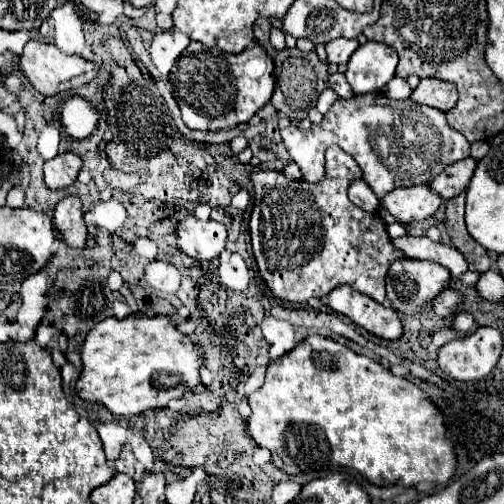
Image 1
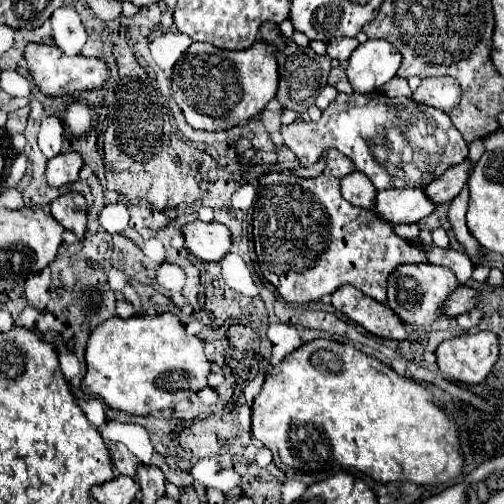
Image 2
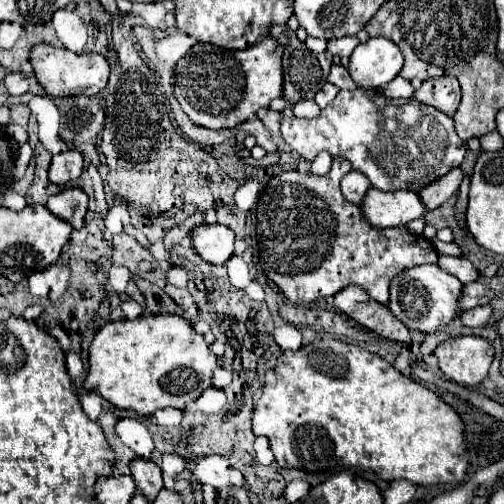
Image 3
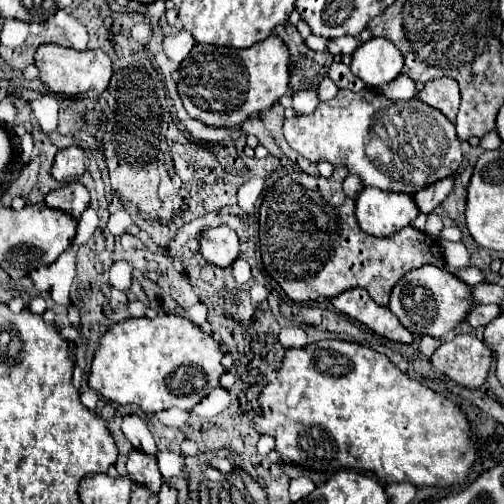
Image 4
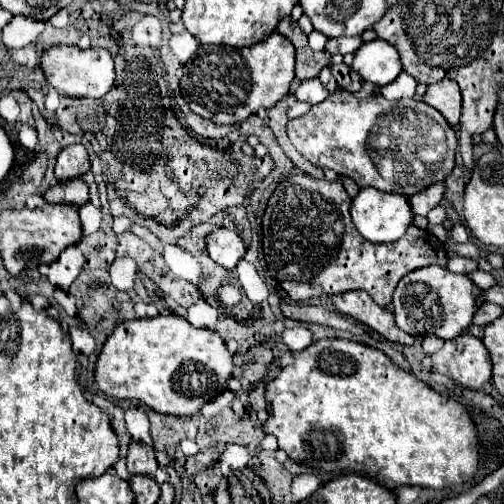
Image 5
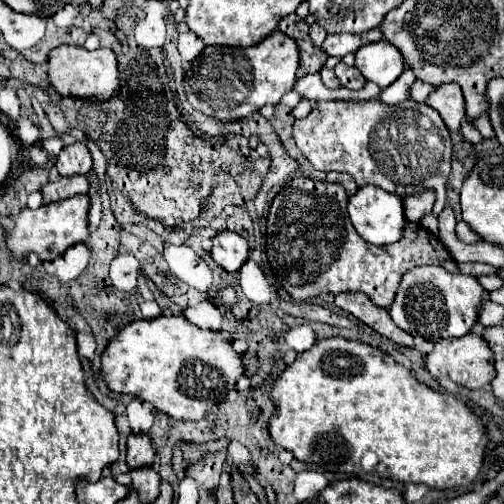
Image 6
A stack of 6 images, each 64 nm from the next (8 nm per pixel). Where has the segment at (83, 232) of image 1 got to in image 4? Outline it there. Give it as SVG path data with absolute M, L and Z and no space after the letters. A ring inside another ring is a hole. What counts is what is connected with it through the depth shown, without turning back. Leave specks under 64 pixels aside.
M70 182L46 196L46 206L58 208L66 214L70 214L74 220L80 220L82 212L88 208L90 194L80 182Z

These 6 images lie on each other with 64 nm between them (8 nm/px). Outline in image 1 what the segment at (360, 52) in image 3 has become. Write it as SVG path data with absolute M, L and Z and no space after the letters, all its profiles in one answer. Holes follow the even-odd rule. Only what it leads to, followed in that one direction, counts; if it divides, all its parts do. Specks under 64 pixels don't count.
M366 42L352 54L348 62L348 84L352 86L354 94L378 92L394 76L396 64L398 54L394 48L380 42Z

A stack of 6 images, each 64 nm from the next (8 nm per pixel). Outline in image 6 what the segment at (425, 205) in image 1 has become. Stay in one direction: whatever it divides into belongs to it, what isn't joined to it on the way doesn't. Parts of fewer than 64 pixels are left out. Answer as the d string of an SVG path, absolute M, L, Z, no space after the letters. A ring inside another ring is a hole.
M362 186L354 196L350 196L348 202L348 214L356 228L356 232L368 240L370 244L392 244L402 238L402 230L406 226L406 214L404 214L404 202L400 196L384 192L376 186Z

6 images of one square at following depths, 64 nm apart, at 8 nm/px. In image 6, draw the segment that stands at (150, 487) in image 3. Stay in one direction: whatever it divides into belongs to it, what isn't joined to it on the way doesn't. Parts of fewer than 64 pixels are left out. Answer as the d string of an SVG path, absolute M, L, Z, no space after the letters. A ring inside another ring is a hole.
M132 434L128 438L128 456L126 456L126 464L130 470L136 470L136 468L144 468L144 466L152 466L154 464L154 448L152 448L152 442L146 434Z

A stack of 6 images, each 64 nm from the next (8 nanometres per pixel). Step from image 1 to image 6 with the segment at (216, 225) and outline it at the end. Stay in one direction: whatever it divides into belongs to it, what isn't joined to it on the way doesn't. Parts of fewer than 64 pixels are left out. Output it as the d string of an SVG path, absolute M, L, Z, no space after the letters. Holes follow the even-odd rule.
M222 230L212 238L212 260L228 272L236 272L248 258L248 242L230 230Z

